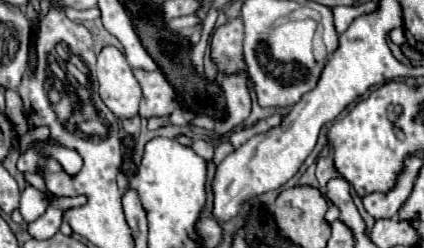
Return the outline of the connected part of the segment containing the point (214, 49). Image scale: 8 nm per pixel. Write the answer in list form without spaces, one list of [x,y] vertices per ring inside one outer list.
[[[233,18],[223,26],[215,28],[211,36],[211,60],[219,74],[245,72],[243,62],[243,24],[241,18]]]

